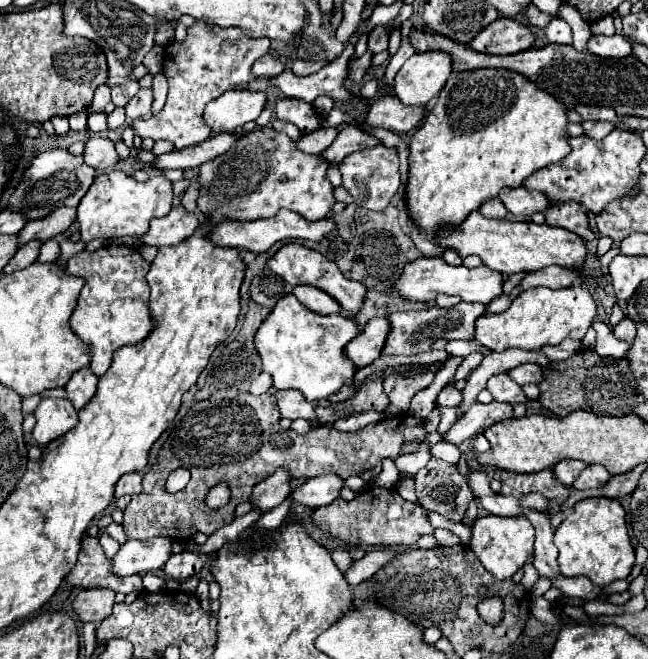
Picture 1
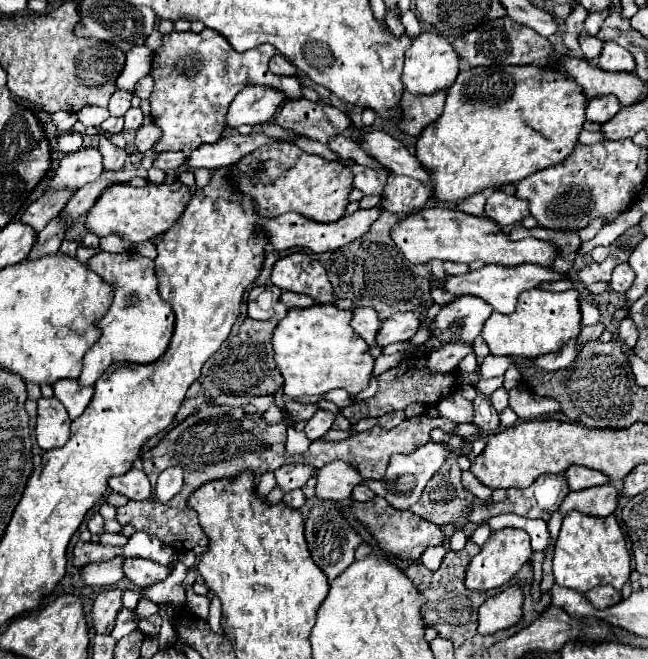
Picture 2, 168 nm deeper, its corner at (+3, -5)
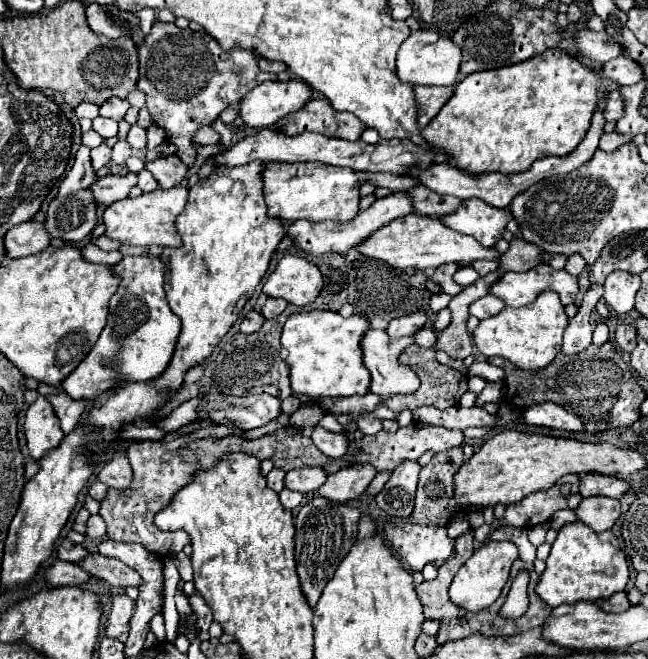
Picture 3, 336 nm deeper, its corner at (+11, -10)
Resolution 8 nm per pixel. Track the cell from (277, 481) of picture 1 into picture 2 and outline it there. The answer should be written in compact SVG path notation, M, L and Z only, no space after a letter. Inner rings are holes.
M282 465L274 471L278 487L284 489L284 493L302 487L310 477L314 477L318 471L310 469L310 465Z

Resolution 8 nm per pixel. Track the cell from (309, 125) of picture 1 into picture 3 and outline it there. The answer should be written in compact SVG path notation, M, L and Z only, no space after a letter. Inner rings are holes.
M326 98L308 100L300 110L280 118L276 126L288 136L296 136L308 130L344 140L358 140L366 128L356 116L334 110Z

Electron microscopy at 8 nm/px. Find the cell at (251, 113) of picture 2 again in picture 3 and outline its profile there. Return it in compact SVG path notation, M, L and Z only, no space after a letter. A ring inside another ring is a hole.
M300 80L264 82L240 100L238 116L246 126L268 128L274 126L284 114L296 112L304 106L308 98L312 98L312 90Z

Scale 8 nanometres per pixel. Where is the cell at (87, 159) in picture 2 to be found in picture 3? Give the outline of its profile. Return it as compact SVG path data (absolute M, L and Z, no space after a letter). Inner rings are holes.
M100 144L98 148L92 148L92 150L90 150L92 168L94 168L94 170L100 170L104 164L108 164L108 162L110 162L110 152L112 152L112 148L106 146L106 144Z

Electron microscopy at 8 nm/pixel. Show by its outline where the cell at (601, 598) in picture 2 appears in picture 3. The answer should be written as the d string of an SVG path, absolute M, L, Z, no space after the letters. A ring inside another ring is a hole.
M616 592L608 600L596 600L596 604L606 612L624 612L630 606L630 602L626 598L626 592Z

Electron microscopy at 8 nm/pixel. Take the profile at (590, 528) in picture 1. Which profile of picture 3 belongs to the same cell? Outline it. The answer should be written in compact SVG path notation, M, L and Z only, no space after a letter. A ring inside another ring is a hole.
M572 522L564 524L558 530L550 556L546 558L546 572L536 586L536 594L540 594L540 598L544 598L544 602L548 602L552 608L568 602L592 602L598 598L610 598L614 592L624 590L628 576L630 572L626 554L620 550L620 544L612 530L598 534L582 522Z

